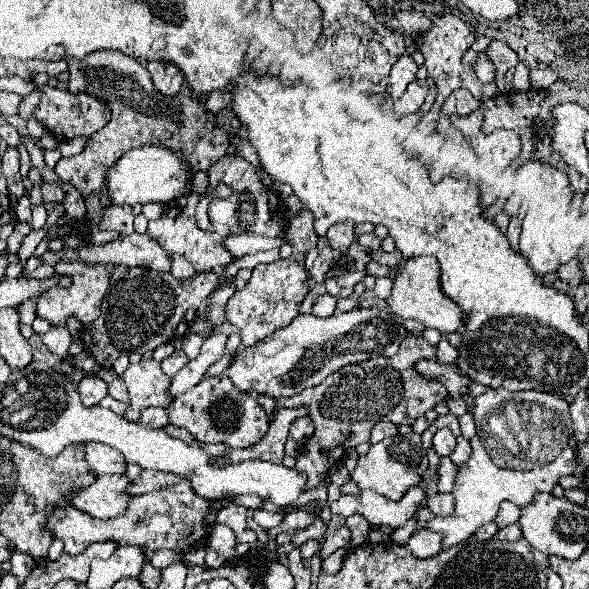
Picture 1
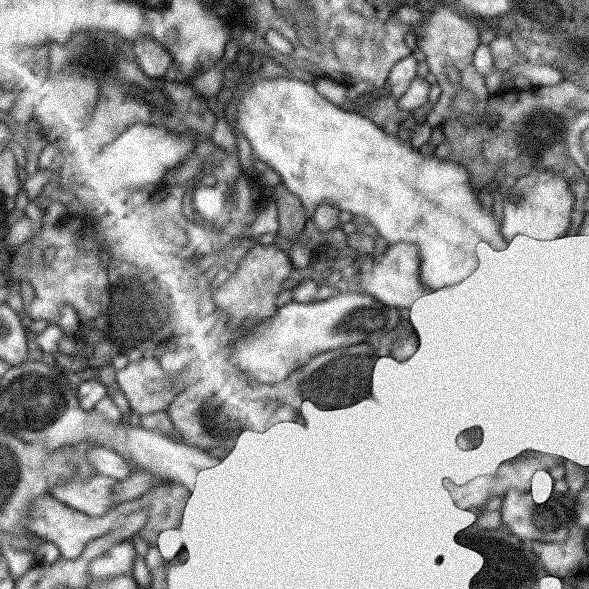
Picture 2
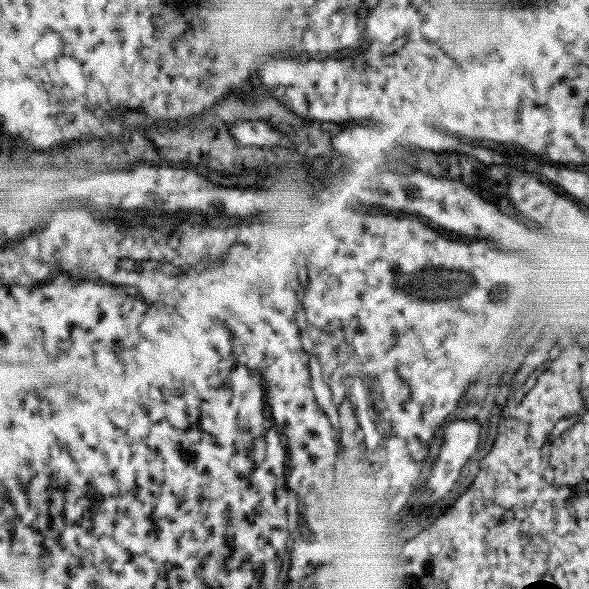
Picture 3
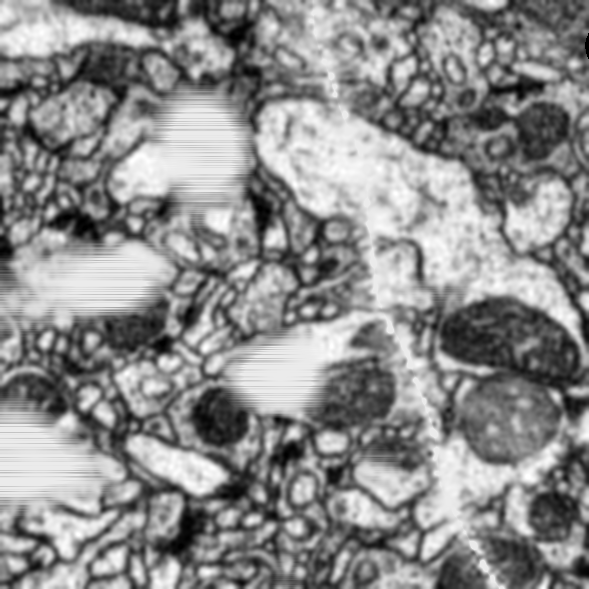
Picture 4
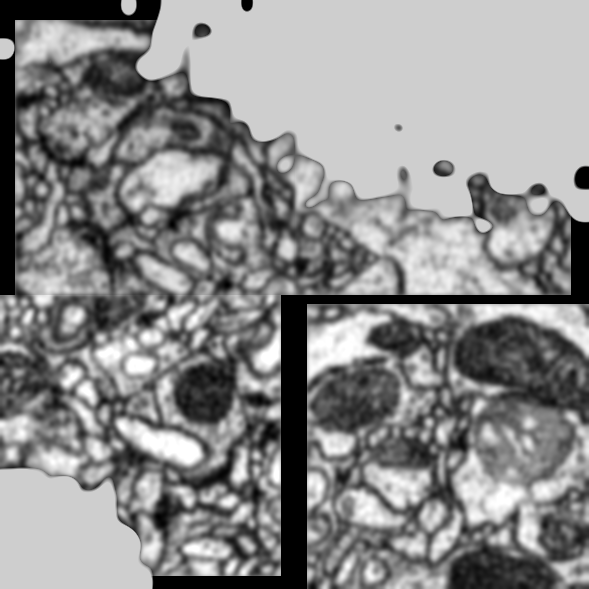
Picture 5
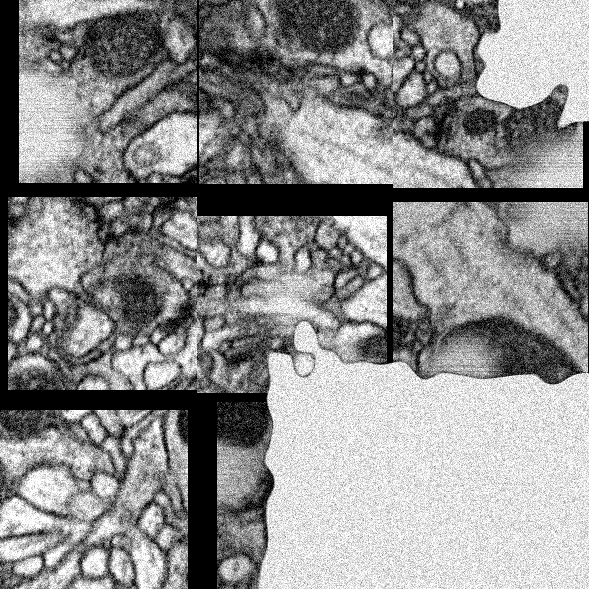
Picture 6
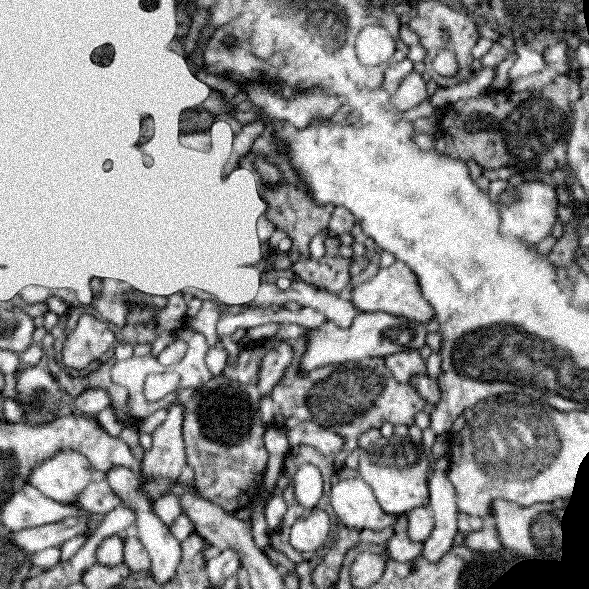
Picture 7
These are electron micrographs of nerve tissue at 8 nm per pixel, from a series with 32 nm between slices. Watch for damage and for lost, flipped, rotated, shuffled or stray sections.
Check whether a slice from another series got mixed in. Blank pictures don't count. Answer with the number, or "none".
3

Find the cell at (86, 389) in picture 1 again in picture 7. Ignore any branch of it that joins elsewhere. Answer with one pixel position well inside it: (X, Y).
(92, 402)

